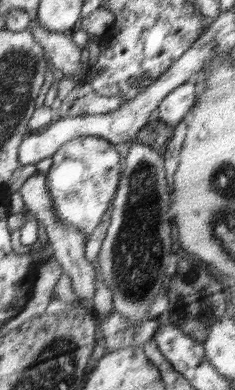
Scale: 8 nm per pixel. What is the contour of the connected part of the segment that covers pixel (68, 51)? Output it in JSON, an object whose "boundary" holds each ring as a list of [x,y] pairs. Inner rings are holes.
{"boundary":[[[36,18],[27,24],[27,29],[34,34],[43,50],[46,50],[46,54],[50,57],[52,70],[60,70],[65,76],[76,75],[79,82],[84,82],[89,69],[82,68],[82,48],[73,41],[70,35],[45,30]]]}

